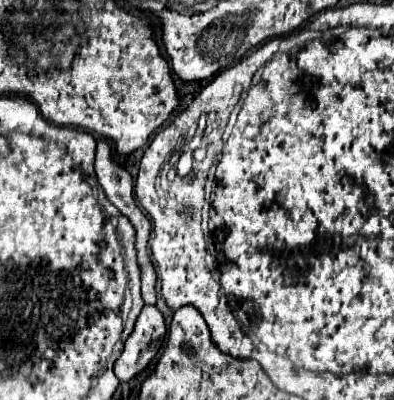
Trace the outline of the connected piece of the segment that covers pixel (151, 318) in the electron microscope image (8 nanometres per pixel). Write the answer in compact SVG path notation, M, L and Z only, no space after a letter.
M144 305L134 327L134 335L130 335L120 359L114 365L114 373L122 383L134 379L150 365L150 361L156 355L152 343L164 337L164 333L166 325L162 313L154 305Z

